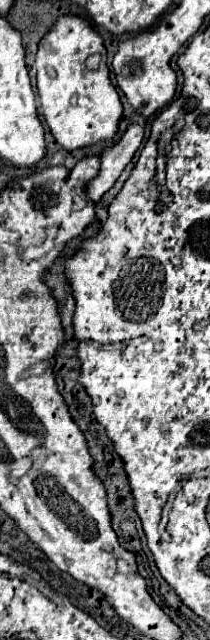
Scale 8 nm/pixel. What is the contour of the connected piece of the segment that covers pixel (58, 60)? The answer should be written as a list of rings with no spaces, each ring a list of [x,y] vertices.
[[[61,16],[39,42],[39,52],[35,58],[41,114],[55,140],[67,152],[113,140],[123,114],[123,106],[115,86],[111,84],[107,66],[101,64],[99,70],[89,70],[85,66],[85,60],[91,54],[105,56],[103,38],[87,20],[79,16]]]

